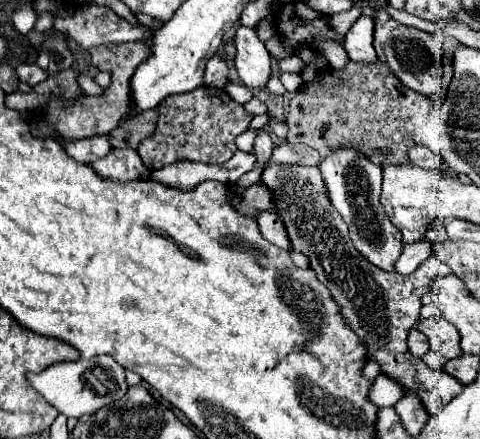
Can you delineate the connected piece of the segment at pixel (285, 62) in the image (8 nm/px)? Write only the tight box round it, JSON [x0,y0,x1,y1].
[278,55,304,73]

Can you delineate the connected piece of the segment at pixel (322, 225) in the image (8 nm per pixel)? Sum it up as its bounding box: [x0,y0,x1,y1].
[260,165,462,415]

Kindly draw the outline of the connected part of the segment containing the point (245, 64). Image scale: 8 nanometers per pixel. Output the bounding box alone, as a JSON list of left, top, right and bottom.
[234,25,272,89]

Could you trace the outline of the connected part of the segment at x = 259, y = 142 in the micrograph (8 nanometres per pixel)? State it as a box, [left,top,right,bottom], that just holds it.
[254,129,274,165]

